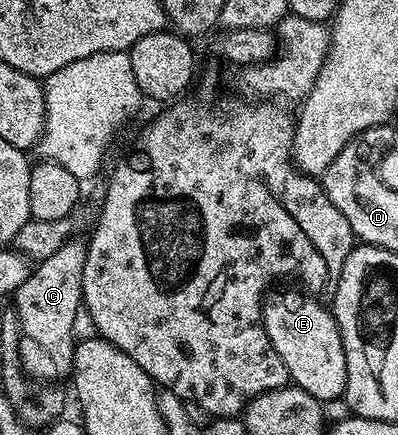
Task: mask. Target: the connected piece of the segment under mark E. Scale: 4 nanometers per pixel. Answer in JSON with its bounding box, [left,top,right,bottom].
[263,287,347,402]

